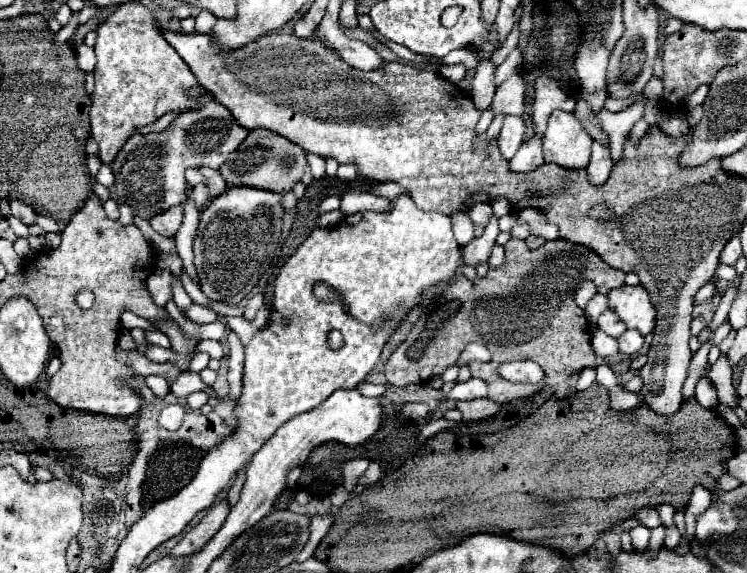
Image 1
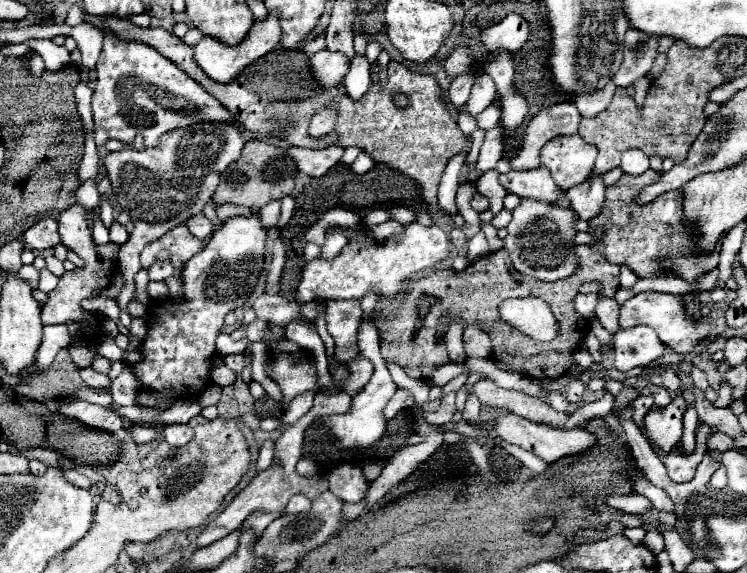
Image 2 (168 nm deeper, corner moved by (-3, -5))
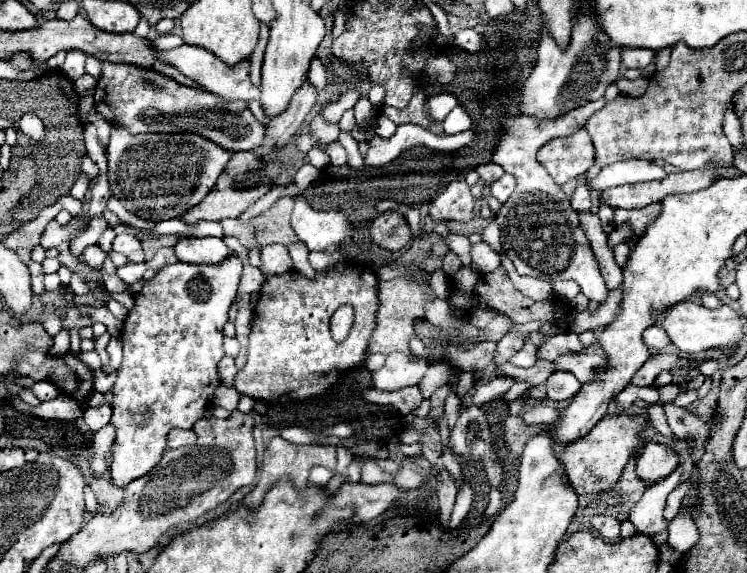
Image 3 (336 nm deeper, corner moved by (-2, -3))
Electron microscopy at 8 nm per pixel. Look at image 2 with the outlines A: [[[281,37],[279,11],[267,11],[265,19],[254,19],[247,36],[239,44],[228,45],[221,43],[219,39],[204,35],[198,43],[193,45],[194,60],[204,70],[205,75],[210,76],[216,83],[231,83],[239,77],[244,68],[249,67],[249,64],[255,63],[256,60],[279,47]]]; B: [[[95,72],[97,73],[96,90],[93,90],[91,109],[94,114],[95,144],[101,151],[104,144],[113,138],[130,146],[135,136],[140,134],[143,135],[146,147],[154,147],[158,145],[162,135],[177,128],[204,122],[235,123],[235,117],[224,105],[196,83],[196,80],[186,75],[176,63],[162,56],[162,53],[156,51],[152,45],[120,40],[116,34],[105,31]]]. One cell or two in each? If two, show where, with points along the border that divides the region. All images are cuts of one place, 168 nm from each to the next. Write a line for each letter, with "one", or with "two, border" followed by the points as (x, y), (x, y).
A: one
B: one

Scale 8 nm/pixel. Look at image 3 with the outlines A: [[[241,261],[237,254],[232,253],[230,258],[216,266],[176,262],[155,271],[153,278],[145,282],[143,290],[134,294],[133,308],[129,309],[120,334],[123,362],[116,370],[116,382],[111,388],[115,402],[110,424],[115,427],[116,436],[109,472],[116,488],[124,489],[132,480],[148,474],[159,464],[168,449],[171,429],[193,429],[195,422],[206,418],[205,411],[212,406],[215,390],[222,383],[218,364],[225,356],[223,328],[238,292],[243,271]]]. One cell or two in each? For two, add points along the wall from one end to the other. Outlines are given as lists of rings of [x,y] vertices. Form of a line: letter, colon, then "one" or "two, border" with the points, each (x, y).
A: one

